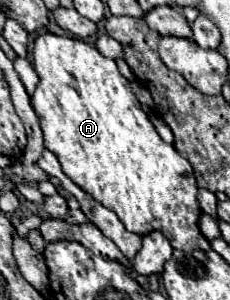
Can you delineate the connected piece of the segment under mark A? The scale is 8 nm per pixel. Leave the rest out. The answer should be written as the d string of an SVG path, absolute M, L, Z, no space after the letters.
M47 31L47 33L39 33L39 37L35 39L35 45L33 45L33 65L35 65L35 71L37 71L37 75L39 75L39 85L37 85L35 93L31 95L31 105L33 105L33 109L35 109L37 117L39 117L39 123L41 123L45 147L57 157L57 161L61 163L63 173L65 173L75 185L79 185L85 193L89 193L95 201L99 201L99 203L105 205L107 209L115 211L127 231L133 231L133 233L137 233L137 235L147 235L149 231L155 229L155 231L161 231L161 233L169 239L169 243L171 243L173 249L179 249L179 251L193 251L193 249L209 251L211 245L209 245L209 241L201 235L199 225L197 225L197 223L199 223L199 217L201 217L201 209L199 209L199 203L197 203L197 199L195 199L195 195L197 195L197 181L195 181L193 169L191 169L189 161L183 159L183 157L175 151L173 145L165 143L165 141L159 137L159 133L155 131L155 127L153 127L153 123L149 121L147 113L141 109L141 103L139 103L137 97L133 95L133 91L131 91L127 79L119 73L115 61L103 57L93 45L89 45L89 43L85 43L85 41L81 41L81 39L75 39L75 37L61 37L61 35L53 35L53 33Z

